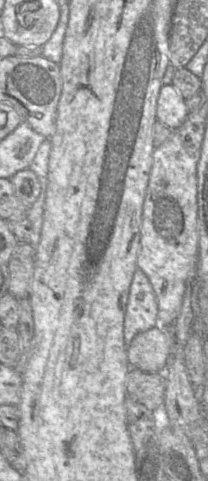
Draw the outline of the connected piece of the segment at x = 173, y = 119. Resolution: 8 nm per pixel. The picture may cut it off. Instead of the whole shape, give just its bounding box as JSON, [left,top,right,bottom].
[156,84,189,130]

